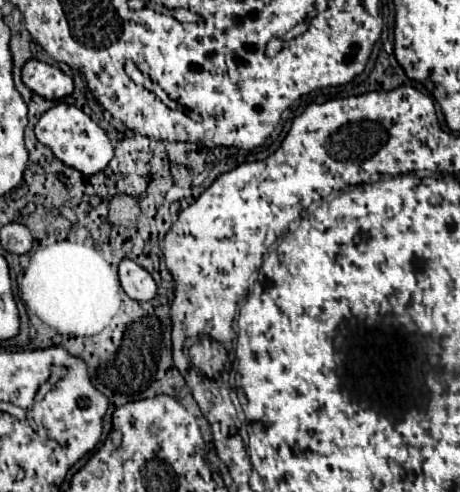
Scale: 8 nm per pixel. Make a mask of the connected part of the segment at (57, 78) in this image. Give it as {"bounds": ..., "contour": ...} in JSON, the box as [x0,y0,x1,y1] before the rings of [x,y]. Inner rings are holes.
{"bounds":[23,59,73,101],"contour":[[[31,59],[23,67],[23,83],[37,95],[59,101],[73,93],[73,79],[65,75],[61,69],[47,65],[43,61]]]}

